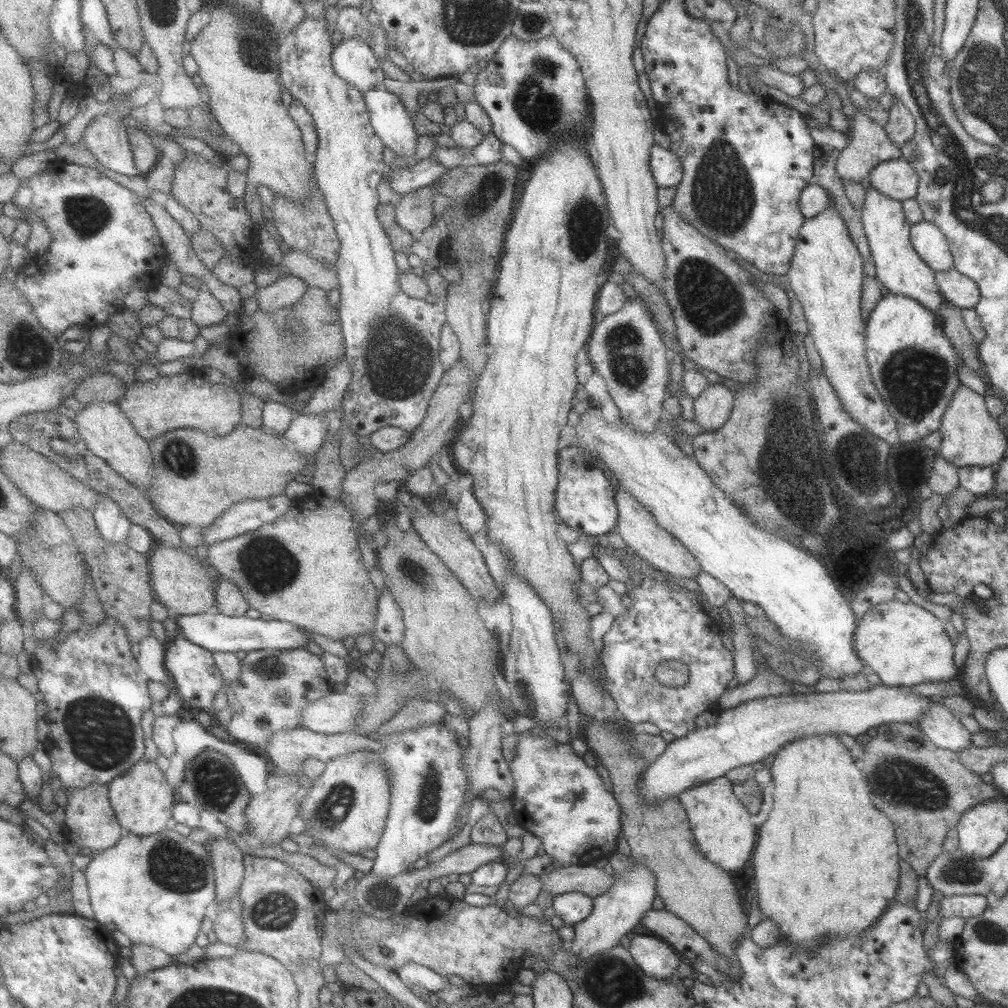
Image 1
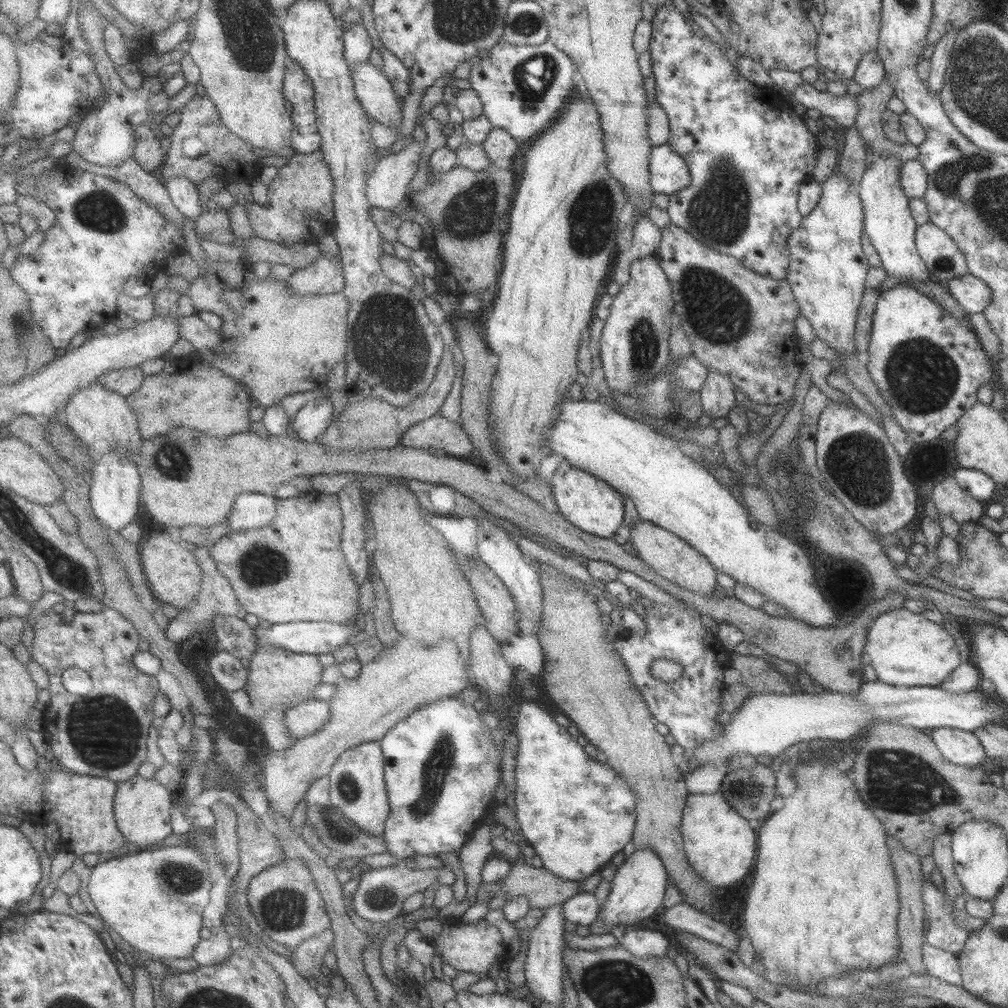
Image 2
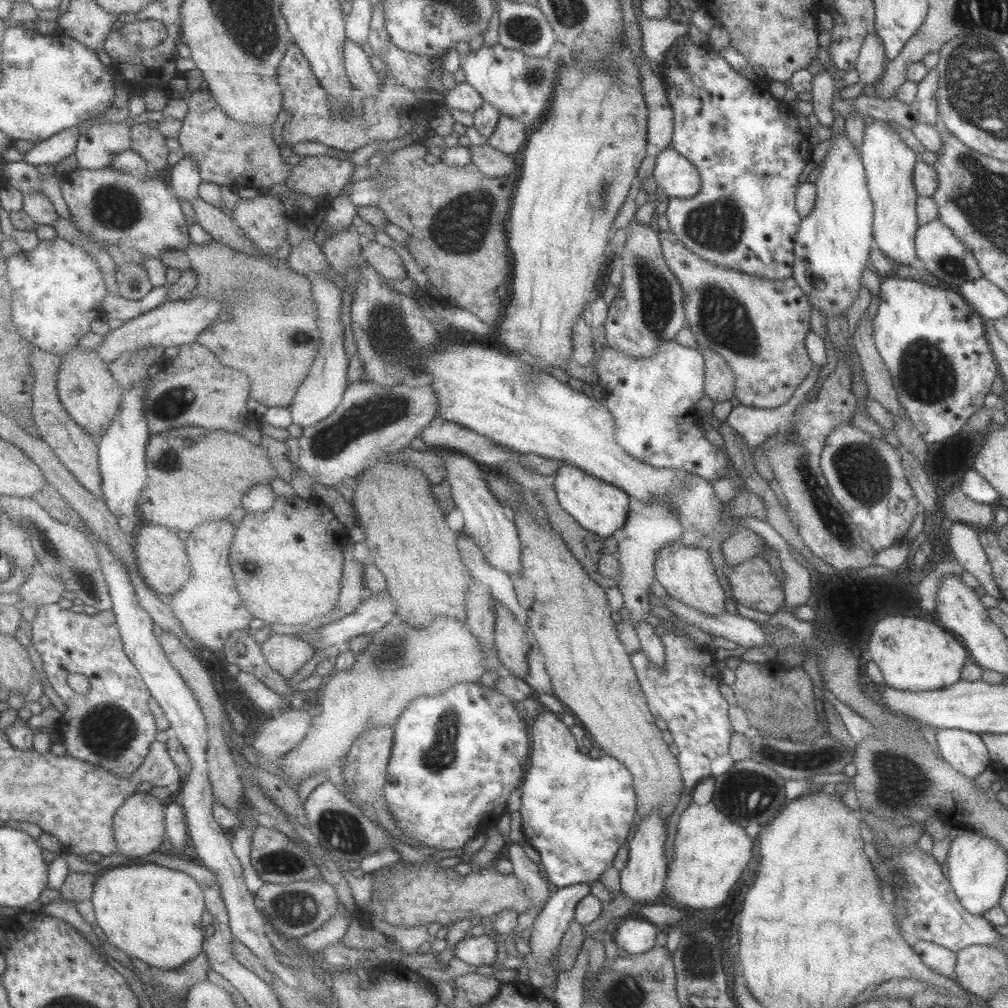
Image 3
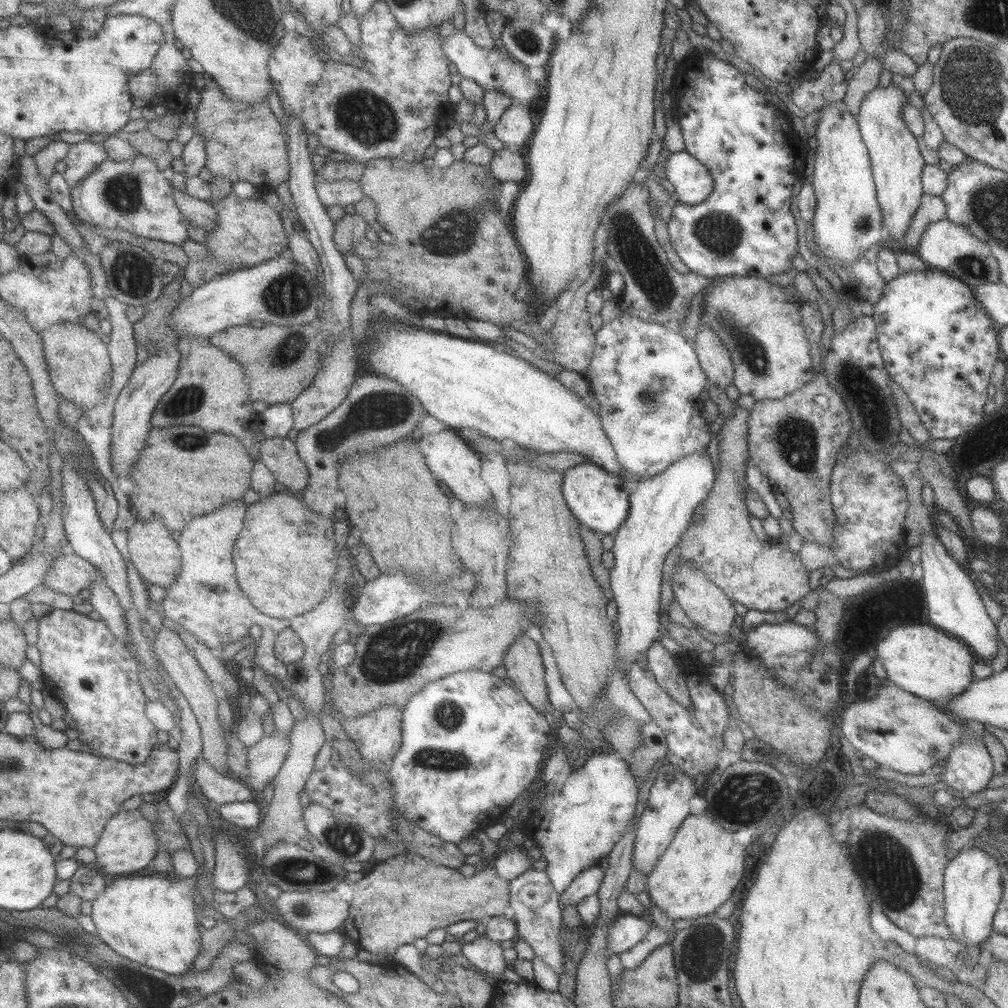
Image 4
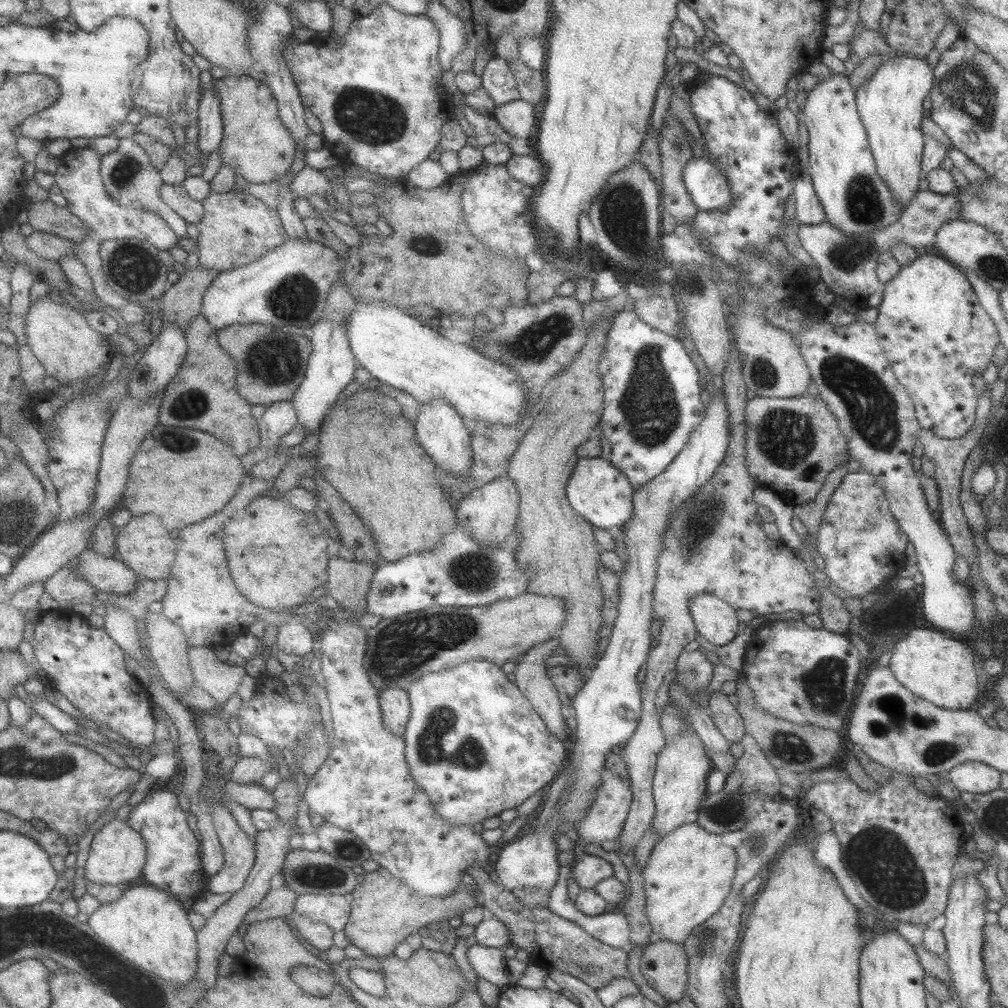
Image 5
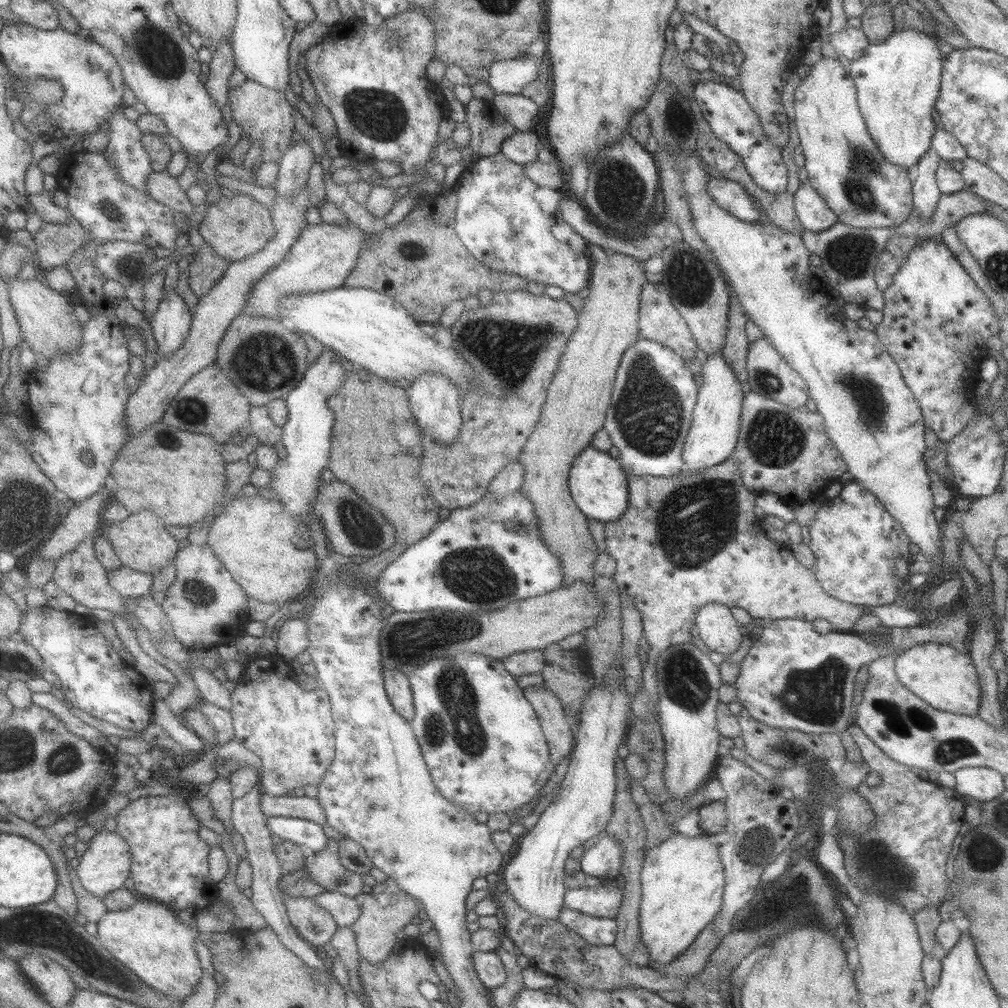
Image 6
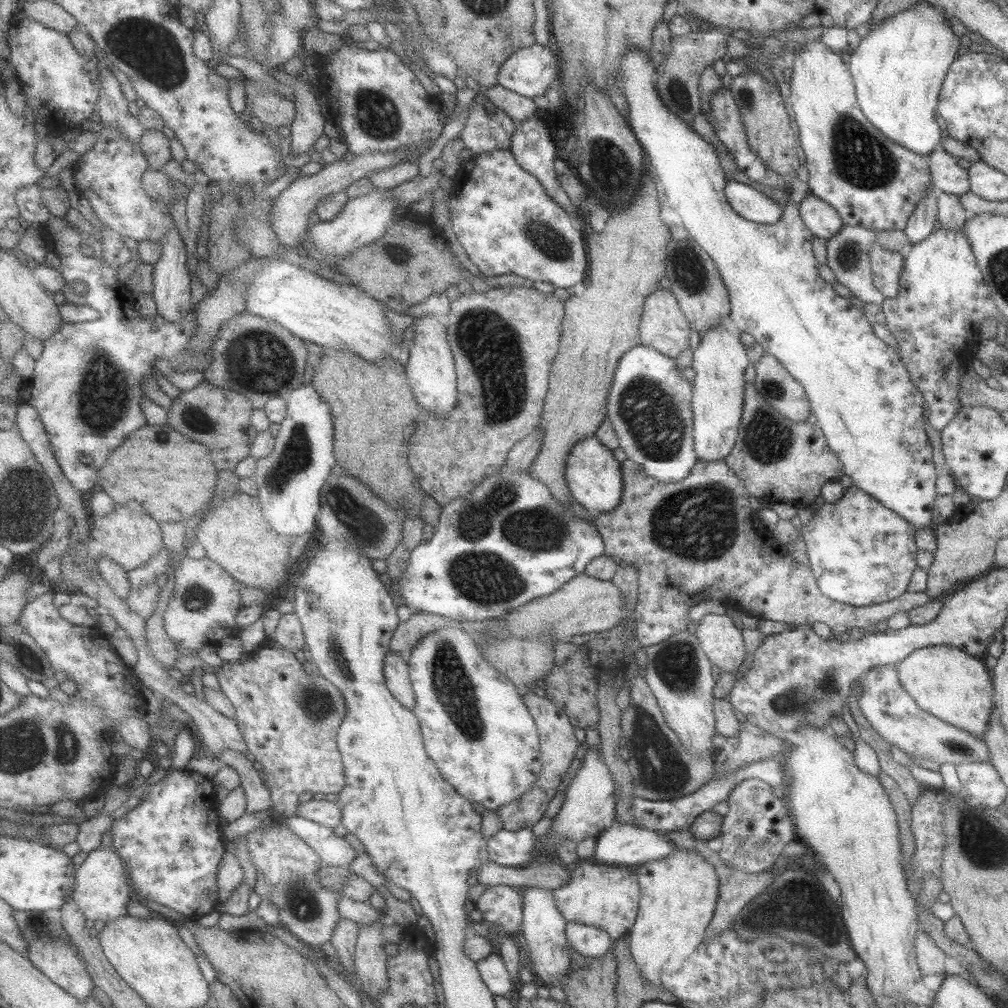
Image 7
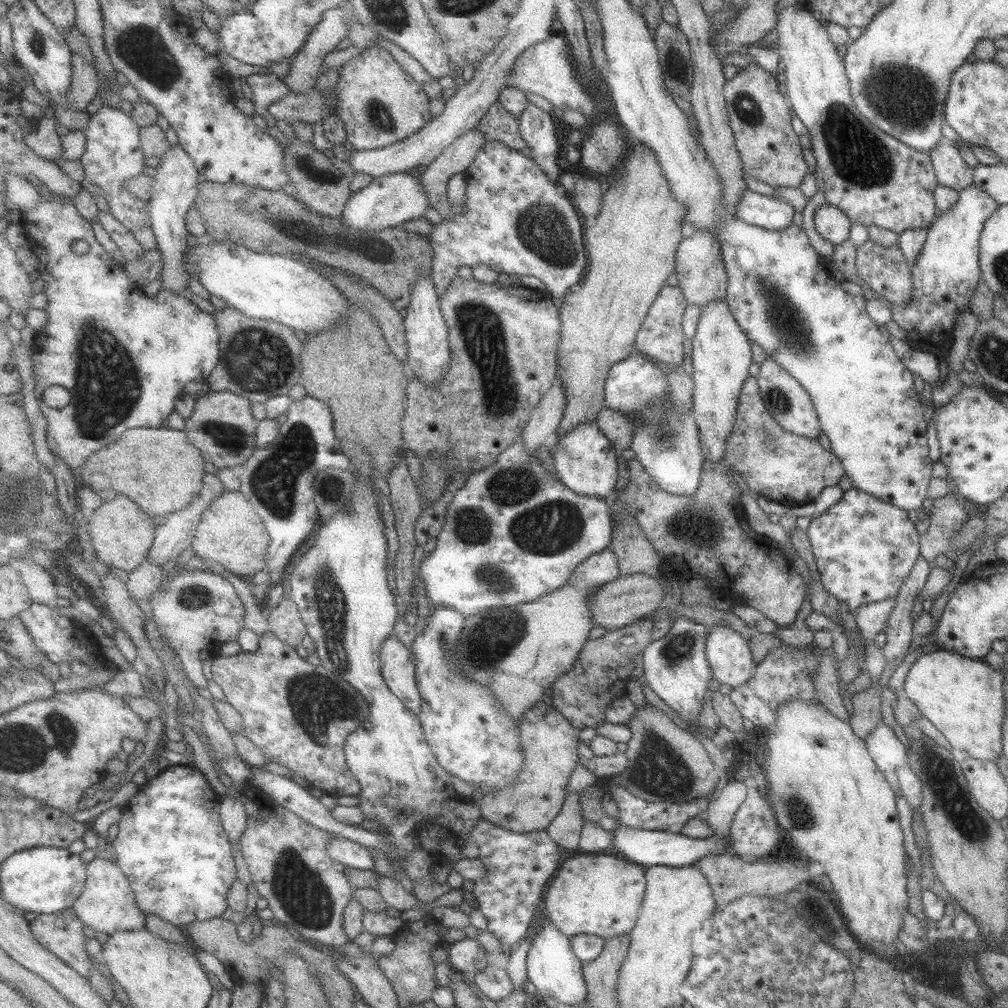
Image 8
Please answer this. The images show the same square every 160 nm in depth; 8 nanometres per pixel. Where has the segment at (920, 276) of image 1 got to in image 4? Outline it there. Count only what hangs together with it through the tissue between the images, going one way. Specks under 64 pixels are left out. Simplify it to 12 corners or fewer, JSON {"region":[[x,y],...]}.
{"region":[[892,83],[864,96],[856,116],[869,154],[888,246],[919,208],[920,140]]}

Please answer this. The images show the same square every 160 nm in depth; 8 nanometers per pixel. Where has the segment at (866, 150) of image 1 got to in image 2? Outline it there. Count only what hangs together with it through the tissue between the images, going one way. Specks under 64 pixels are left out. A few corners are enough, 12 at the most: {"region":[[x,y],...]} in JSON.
{"region":[[886,78],[857,94],[852,127],[873,158],[917,160],[917,145],[891,142],[880,116],[893,89]]}

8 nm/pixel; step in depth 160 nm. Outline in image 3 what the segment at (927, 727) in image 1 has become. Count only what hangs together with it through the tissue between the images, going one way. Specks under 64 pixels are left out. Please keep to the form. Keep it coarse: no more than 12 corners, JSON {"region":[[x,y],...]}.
{"region":[[934,730],[937,750],[955,772],[974,780],[991,765],[981,737]]}

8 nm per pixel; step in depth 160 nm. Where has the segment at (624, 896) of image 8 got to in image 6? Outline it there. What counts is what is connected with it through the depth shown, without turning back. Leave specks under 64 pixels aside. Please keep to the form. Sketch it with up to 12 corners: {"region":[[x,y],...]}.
{"region":[[622,885],[567,889],[564,907],[587,916],[619,912]]}

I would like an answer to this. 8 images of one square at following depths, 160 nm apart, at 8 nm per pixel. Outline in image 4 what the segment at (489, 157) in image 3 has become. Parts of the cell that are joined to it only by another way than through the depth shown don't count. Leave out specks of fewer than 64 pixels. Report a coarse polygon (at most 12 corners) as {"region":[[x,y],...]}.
{"region":[[496,151],[490,166],[500,182],[522,185],[529,174],[522,156]]}

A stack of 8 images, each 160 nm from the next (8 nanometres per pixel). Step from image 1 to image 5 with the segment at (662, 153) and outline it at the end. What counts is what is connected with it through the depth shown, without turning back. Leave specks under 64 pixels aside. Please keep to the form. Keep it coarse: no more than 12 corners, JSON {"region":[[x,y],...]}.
{"region":[[703,157],[681,181],[697,209],[731,206],[727,180]]}

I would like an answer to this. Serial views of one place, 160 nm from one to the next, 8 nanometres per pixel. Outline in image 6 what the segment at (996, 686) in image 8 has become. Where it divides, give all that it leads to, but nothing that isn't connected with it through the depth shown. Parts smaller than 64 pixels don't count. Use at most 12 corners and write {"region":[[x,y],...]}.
{"region":[[913,644],[898,682],[929,707],[975,715],[981,688],[967,653]]}

